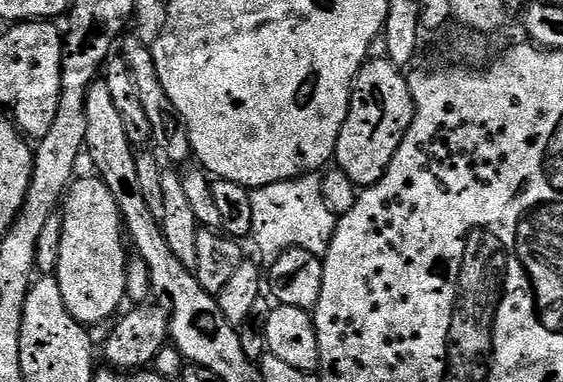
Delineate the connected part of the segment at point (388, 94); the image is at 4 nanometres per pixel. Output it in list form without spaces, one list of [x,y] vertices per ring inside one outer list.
[[[368,58],[352,82],[348,115],[342,132],[338,132],[335,165],[340,165],[341,172],[356,188],[378,184],[390,168],[390,160],[394,160],[394,152],[398,152],[415,115],[416,105],[405,71],[387,58]]]

